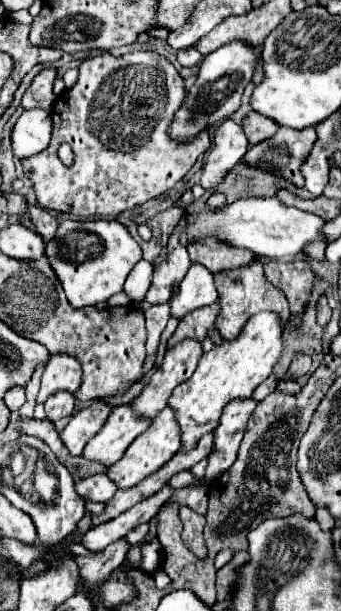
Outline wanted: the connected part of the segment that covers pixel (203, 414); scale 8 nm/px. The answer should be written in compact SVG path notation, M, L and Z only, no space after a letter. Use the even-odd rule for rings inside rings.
M263 311L253 315L241 335L235 341L223 341L199 359L195 373L175 387L167 407L173 409L181 429L181 451L191 451L197 441L215 429L223 407L233 399L247 399L269 377L273 365L283 351L283 331L279 327L279 315Z

